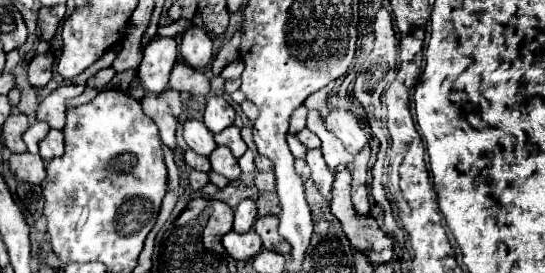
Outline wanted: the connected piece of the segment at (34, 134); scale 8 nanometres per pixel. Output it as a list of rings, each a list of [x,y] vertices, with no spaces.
[[[35,122],[35,124],[29,126],[29,130],[23,134],[23,140],[25,140],[25,144],[27,144],[31,154],[39,154],[39,142],[47,136],[49,130],[51,128],[45,122]]]

